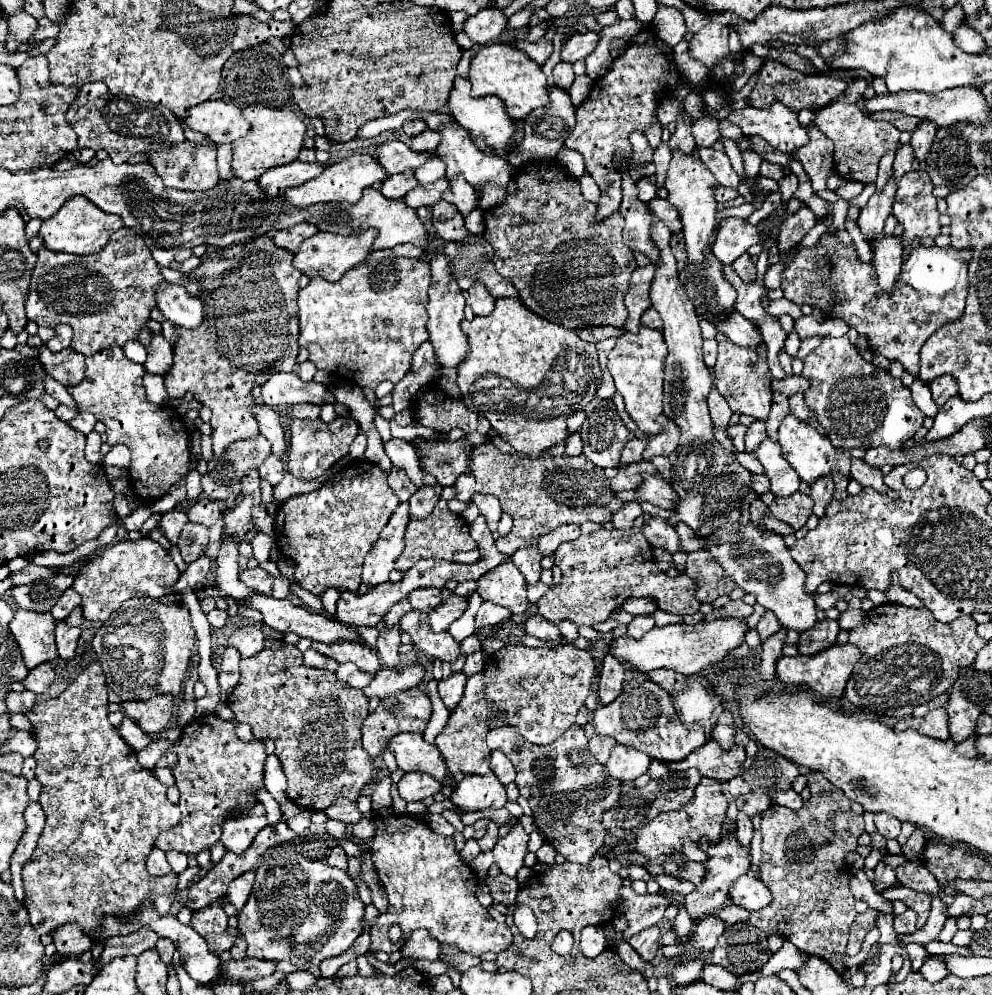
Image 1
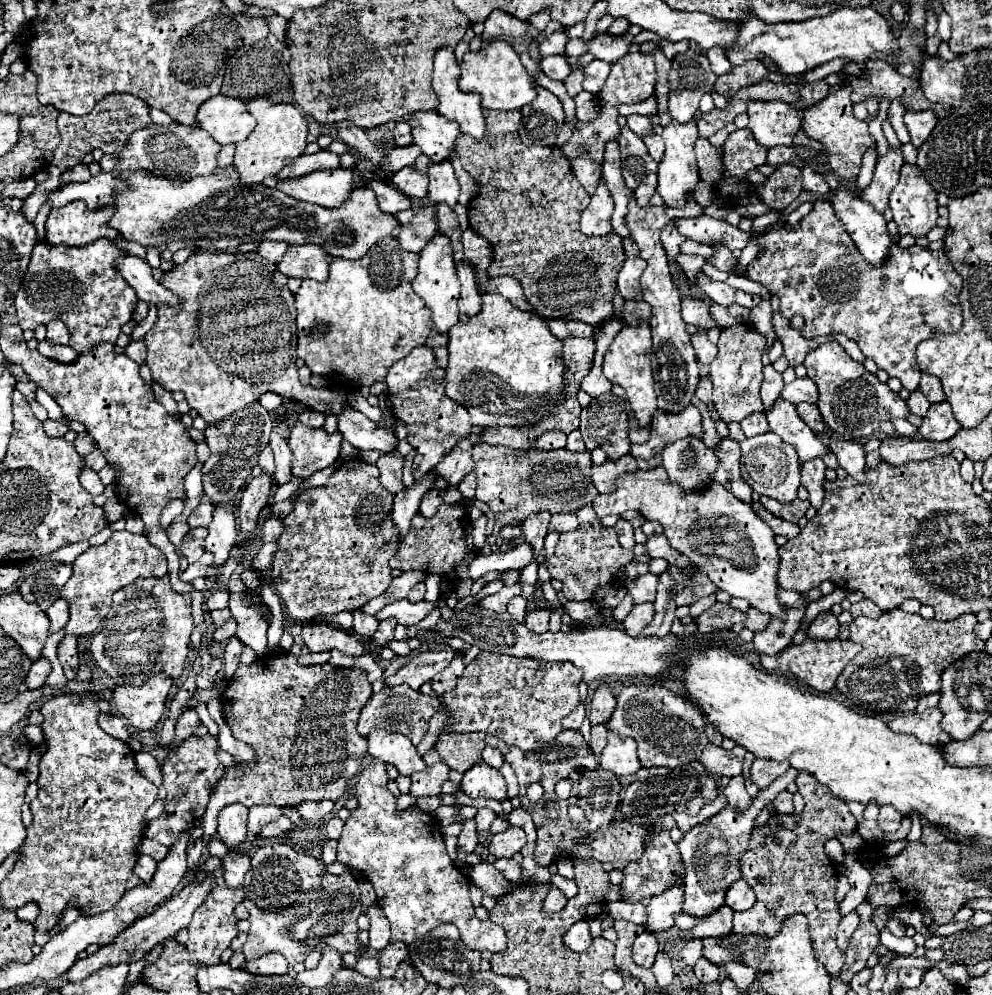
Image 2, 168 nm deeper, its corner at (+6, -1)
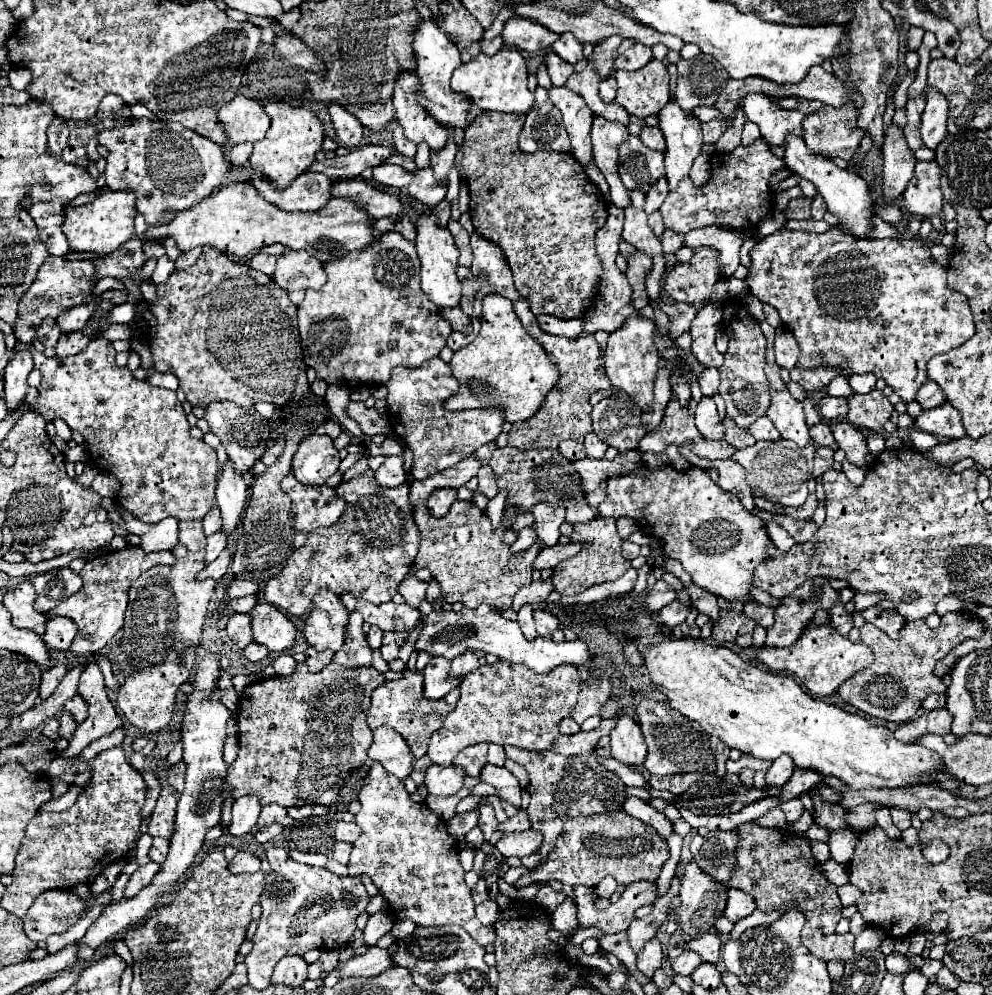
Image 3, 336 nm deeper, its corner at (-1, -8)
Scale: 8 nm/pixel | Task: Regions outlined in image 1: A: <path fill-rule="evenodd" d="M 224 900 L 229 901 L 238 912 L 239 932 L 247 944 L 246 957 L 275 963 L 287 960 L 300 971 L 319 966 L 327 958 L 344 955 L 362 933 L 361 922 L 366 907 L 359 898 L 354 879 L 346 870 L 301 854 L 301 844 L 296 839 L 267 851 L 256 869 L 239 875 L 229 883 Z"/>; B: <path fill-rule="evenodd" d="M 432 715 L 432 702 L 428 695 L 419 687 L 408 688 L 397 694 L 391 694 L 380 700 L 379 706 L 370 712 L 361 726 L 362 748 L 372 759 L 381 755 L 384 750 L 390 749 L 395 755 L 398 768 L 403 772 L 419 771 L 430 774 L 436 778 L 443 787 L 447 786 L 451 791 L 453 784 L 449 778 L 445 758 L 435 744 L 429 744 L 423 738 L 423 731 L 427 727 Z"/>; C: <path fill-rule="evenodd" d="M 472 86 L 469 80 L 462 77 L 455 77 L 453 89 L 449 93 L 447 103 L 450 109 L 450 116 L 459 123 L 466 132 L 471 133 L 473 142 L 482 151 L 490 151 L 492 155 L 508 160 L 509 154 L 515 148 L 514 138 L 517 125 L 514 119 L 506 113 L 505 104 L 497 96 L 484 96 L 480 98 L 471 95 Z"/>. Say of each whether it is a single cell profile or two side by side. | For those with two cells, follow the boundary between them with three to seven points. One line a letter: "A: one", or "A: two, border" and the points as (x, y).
A: two, border (256, 869), (250, 893), (240, 912)
B: two, border (422, 733), (410, 731), (397, 733), (386, 743), (386, 747)
C: one

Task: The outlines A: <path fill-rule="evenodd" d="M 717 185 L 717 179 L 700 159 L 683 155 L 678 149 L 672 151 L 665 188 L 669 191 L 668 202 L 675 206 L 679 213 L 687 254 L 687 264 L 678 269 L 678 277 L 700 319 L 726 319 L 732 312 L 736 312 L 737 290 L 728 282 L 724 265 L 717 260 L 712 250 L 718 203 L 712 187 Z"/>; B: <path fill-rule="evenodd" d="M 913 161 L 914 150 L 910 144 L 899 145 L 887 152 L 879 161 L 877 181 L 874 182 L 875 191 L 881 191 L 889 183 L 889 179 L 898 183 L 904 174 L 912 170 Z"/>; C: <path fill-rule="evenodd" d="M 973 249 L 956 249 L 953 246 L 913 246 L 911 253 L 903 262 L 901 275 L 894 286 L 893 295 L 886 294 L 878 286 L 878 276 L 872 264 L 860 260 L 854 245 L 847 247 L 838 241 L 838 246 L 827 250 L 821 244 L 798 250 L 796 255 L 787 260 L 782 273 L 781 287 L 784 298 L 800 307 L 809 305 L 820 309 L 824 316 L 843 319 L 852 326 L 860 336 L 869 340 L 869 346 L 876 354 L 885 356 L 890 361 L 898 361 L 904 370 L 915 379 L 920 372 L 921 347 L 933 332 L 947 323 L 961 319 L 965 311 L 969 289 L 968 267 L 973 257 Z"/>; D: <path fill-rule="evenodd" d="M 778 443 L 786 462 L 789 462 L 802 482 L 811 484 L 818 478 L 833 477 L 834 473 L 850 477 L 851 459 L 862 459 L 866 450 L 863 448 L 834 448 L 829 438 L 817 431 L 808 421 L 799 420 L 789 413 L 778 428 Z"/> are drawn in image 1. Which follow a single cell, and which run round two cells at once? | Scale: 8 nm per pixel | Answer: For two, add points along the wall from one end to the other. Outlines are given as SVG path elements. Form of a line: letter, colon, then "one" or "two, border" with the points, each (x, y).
A: one
B: two, border (898, 148), (892, 161), (892, 178)
C: one
D: one

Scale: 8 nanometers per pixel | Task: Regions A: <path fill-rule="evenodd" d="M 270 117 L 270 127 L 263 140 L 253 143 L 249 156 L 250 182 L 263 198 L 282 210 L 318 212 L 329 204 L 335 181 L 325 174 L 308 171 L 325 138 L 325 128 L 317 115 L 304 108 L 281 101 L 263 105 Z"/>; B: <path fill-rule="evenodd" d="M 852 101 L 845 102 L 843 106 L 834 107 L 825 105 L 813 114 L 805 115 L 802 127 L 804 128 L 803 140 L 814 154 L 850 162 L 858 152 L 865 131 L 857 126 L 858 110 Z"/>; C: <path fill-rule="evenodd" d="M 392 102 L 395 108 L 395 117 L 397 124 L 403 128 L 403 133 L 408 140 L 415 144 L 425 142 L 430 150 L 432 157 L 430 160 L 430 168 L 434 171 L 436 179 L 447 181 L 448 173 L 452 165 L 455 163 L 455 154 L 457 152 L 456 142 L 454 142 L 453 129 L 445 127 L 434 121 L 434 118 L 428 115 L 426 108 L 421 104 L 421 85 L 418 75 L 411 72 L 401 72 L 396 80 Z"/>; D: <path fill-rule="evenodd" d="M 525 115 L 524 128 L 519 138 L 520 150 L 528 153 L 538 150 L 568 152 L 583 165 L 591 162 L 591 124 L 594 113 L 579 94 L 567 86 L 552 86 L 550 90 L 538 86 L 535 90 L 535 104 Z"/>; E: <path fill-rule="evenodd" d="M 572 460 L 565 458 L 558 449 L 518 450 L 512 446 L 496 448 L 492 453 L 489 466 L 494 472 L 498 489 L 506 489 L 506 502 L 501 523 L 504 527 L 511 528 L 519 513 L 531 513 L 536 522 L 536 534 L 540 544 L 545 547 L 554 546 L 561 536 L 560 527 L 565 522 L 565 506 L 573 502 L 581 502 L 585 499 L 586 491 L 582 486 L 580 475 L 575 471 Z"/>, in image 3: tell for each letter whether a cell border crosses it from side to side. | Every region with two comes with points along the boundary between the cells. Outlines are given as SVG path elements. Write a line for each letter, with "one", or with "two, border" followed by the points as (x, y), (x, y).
A: two, border (251, 171), (259, 173), (275, 189), (279, 190), (287, 186), (300, 173), (307, 171)
B: one
C: two, border (447, 127), (448, 141), (443, 148), (432, 153)
D: two, border (547, 90), (547, 96), (551, 103), (561, 114), (561, 122), (569, 137), (571, 152)
E: two, border (564, 507), (552, 506), (540, 501), (532, 508), (531, 512)

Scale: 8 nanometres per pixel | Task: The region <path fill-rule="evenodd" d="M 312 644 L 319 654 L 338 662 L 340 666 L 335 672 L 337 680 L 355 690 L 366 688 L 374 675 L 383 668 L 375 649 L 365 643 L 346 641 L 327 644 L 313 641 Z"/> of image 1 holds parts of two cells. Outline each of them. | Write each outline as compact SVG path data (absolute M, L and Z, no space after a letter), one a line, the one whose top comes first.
M313 641L312 644L313 649L319 654L333 658L339 665L353 663L359 670L374 675L383 668L382 663L378 661L375 649L365 643L346 641L327 644Z
M343 663L338 666L335 676L339 682L343 682L355 690L363 690L372 682L374 674L367 674L359 670L353 663Z

